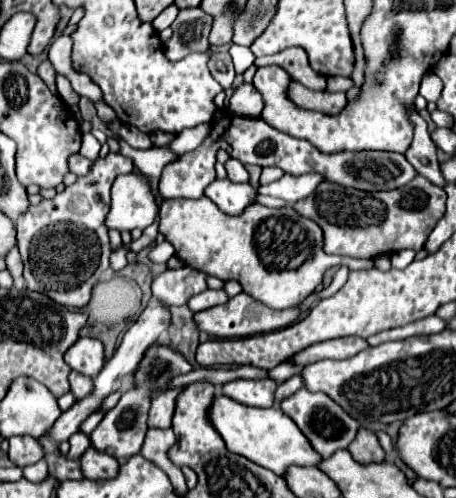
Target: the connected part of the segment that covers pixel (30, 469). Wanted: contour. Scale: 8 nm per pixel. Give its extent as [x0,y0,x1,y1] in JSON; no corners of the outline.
[24,460,48,482]

